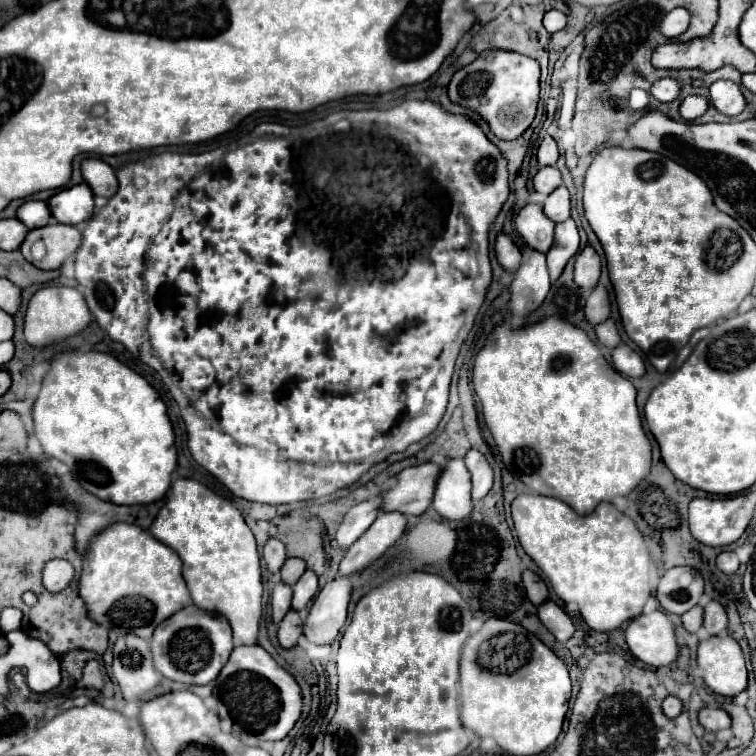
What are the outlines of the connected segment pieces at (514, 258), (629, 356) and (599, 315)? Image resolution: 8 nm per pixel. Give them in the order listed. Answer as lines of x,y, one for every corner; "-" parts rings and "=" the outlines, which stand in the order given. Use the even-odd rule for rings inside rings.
503,233
497,237
495,257
497,257
499,265
505,271
509,271
509,273
515,273
519,269
519,265
521,265
521,251
519,251
519,247
=
619,345
617,349
613,349
611,353
611,359
613,359
613,365
619,373
623,373
625,377
641,377
645,375
645,363
641,359
641,355
633,349
629,349
627,345
=
599,285
597,289
591,291
591,295
587,297
587,305
585,305
585,317
587,321
595,327
599,323
603,323
605,319
609,319
609,297
607,291
603,289
603,285

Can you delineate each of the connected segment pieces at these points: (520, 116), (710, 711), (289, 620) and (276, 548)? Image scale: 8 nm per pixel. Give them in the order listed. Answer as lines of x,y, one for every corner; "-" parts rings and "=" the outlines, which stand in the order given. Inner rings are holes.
489,49
479,53
479,57
459,69
449,83
451,101
475,109
481,117
487,119
491,131
499,139
517,139
523,135
535,119
539,103
539,77
541,69
533,57
527,57
517,51
=
703,707
699,711
699,721
705,729
715,731
715,733
721,729
727,729
731,725
731,717
721,707
=
289,609
285,619
281,619
281,623
279,623
279,633
277,633
279,643
281,643
281,647
293,647
293,645
297,645
301,635
303,635
301,613
295,609
=
269,539
265,549
263,549
263,559
267,563
267,569
271,575
279,575
279,569
283,567
287,555
285,555
285,545
279,539

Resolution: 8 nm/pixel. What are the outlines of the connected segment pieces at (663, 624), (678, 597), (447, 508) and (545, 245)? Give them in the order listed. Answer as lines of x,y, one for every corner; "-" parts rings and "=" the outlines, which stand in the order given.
663,611
641,615
625,631
631,653
651,667
671,665
679,657
675,625
=
693,567
669,569
657,585
657,599
667,613
685,613
699,603
703,595
703,577
=
453,459
445,465
437,481
433,509
447,521
465,521
471,517
471,475
461,459
=
529,203
525,205
517,219
515,219
515,229
521,235
521,239
535,251
539,253
547,253
553,245
553,221
547,221
547,217
543,215
541,205
537,203

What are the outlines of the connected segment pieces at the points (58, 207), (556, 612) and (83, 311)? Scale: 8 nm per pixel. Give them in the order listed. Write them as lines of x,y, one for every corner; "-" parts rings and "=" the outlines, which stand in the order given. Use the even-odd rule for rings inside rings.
87,183
63,189
49,199
49,209
51,215
65,225
79,225
83,221
89,221
95,211
93,191
=
551,599
543,601
541,605
537,605
537,615
541,619
541,623
555,635
557,641
565,643
573,633
575,633
575,627
569,619
569,615
559,607
555,605
=
45,287
45,289
39,289
29,301
29,307
25,313
25,339
31,347
43,349
43,347
53,345
57,341
79,335
89,323
91,323
91,313
87,309
83,295
77,289
73,289
73,287

